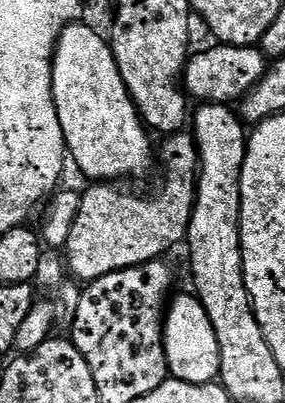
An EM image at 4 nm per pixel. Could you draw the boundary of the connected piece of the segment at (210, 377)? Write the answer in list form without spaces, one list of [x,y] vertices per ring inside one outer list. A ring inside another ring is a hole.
[[[194,293],[177,294],[170,299],[163,320],[163,347],[170,377],[189,384],[215,382],[221,368],[221,356],[217,332],[213,332],[213,324],[209,324],[209,312],[205,312]]]

